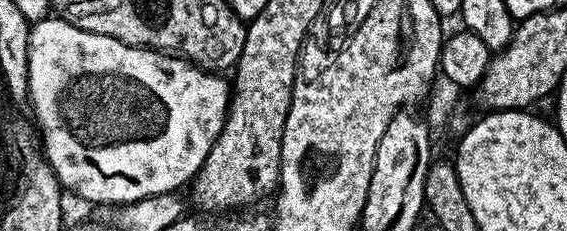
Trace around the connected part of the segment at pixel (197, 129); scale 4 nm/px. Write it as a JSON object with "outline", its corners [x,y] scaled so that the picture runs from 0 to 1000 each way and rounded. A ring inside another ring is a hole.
{"outline":[[[85,69],[60,100],[48,195],[48,416],[53,472],[62,472],[60,524],[72,567],[76,658],[83,671],[83,701],[104,771],[104,797],[113,827],[125,835],[127,823],[136,853],[148,857],[153,874],[222,883],[256,853],[270,853],[272,840],[314,827],[317,818],[314,805],[328,810],[351,749],[358,697],[369,675],[376,623],[393,567],[393,541],[400,532],[400,485],[411,390],[402,342],[399,355],[393,338],[399,333],[370,303],[353,303],[342,268],[332,268],[326,251],[277,216],[257,216],[252,199],[224,199],[213,173],[199,173],[199,156],[150,139],[102,69]]]}

